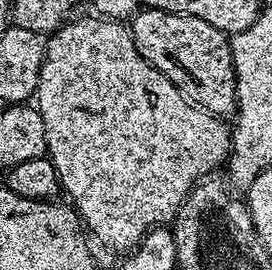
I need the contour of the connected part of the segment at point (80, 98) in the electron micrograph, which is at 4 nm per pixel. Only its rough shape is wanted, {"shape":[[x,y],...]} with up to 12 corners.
{"shape":[[122,22],[45,43],[64,196],[124,254],[226,164]]}

